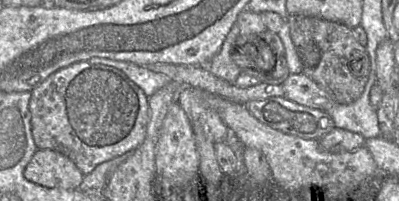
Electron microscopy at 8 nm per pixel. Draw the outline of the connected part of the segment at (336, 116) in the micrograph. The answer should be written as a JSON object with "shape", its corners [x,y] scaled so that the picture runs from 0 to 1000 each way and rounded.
{"shape":[[[940,303],[940,333],[927,333],[922,398],[902,483],[892,502],[877,517],[842,512],[820,557],[832,587],[840,632],[860,637],[897,662],[907,672],[912,692],[952,677],[952,642],[950,642],[947,587],[942,562],[945,537],[932,532],[925,493],[927,448],[932,438],[930,423],[937,423],[940,413],[942,413],[942,303]]]}

